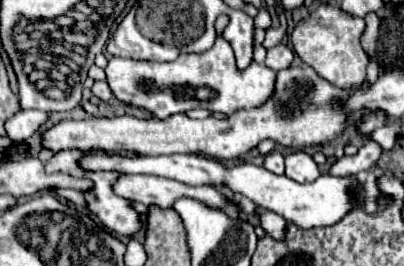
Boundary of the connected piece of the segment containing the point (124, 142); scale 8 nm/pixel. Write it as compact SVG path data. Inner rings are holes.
M307 63L299 67L289 67L277 73L275 93L255 109L241 109L227 119L189 119L185 113L175 113L167 119L137 119L129 115L121 117L91 117L83 121L63 119L49 127L41 135L41 143L49 151L61 149L125 149L143 155L173 155L173 153L199 153L211 159L233 161L247 151L251 151L257 143L271 139L283 147L303 149L317 147L329 143L345 133L351 123L351 113L347 109L335 109L331 105L331 97L343 97L343 93L355 93L355 89L365 89L369 83L339 89L319 77L315 69Z

